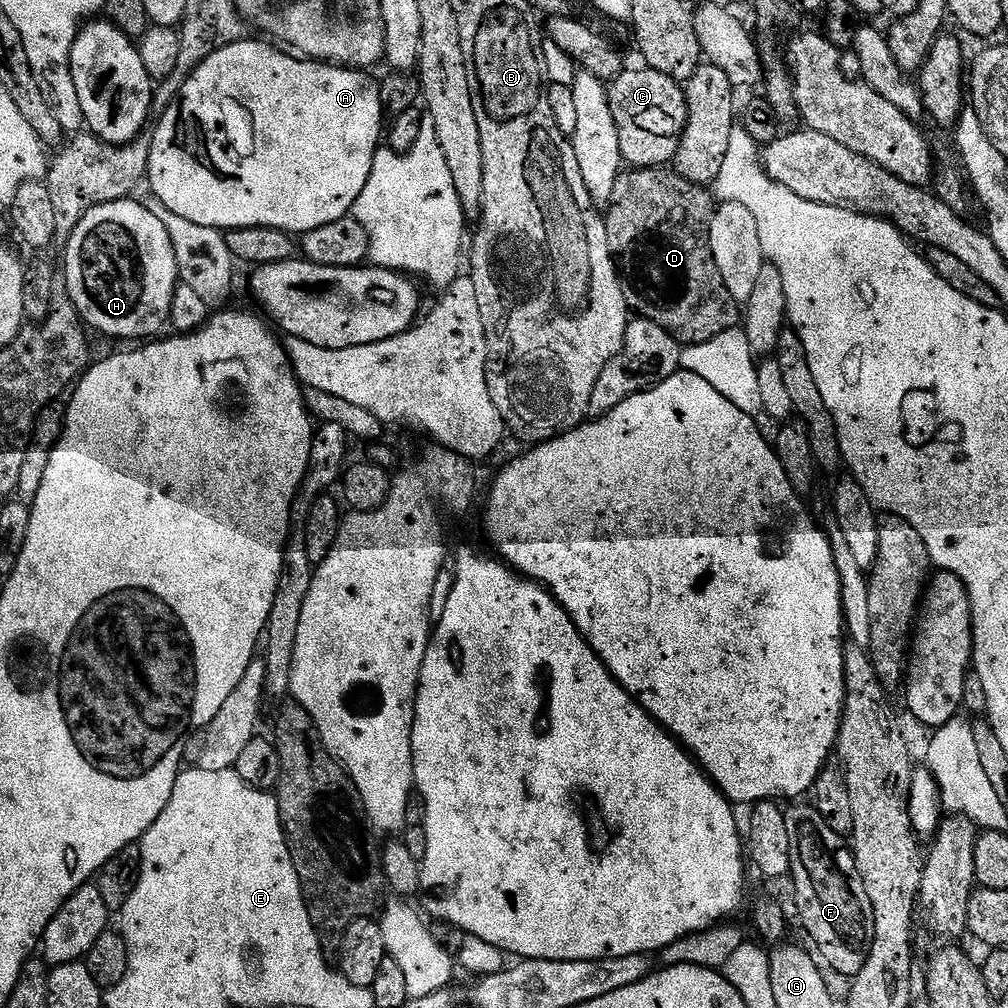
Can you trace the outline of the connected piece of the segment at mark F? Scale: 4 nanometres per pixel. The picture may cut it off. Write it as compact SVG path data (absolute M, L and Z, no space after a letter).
M800 803L804 804L785 811L796 912L800 915L801 926L816 943L819 959L825 965L828 963L838 975L851 978L866 966L866 958L872 949L874 910L870 894L866 894L864 879L858 874L856 858L845 837L834 834L811 803Z

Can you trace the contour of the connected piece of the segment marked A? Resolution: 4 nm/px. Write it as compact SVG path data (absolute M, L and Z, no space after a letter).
M245 38L230 46L222 46L222 50L210 54L206 62L202 62L190 73L174 103L159 117L160 125L156 132L151 133L152 149L148 155L146 184L160 199L162 206L166 206L166 210L174 210L174 214L187 218L189 222L198 222L198 226L221 230L268 227L289 234L303 234L318 226L326 226L326 222L338 222L349 215L354 202L358 202L358 194L366 190L366 178L370 178L376 150L381 147L382 137L386 132L386 109L380 97L379 83L375 79L372 81L367 71L311 58L297 58L291 51L272 44Z

